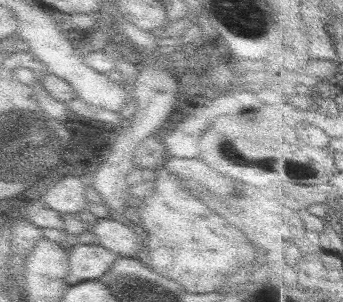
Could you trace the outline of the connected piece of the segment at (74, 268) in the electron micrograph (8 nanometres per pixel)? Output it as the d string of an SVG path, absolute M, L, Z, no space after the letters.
M73 241L68 244L68 250L70 262L70 275L67 275L68 286L105 276L120 258L118 254L98 242L80 244Z

